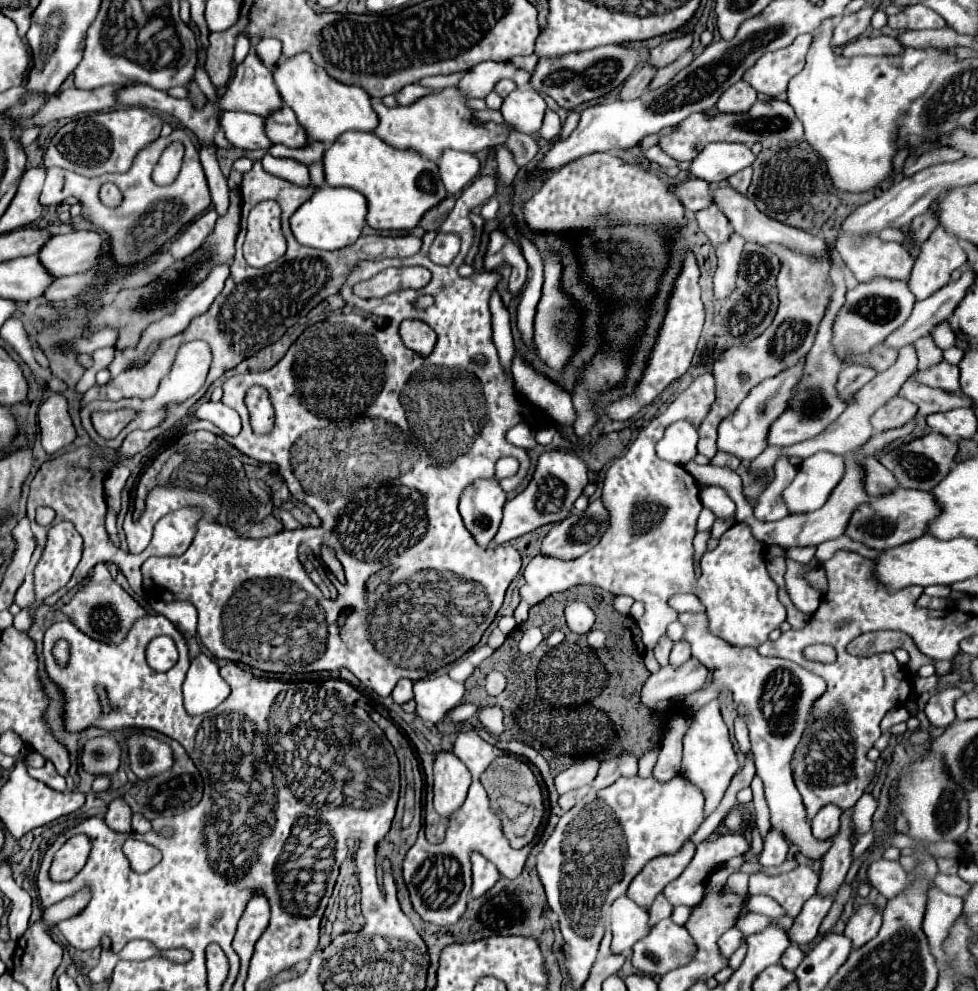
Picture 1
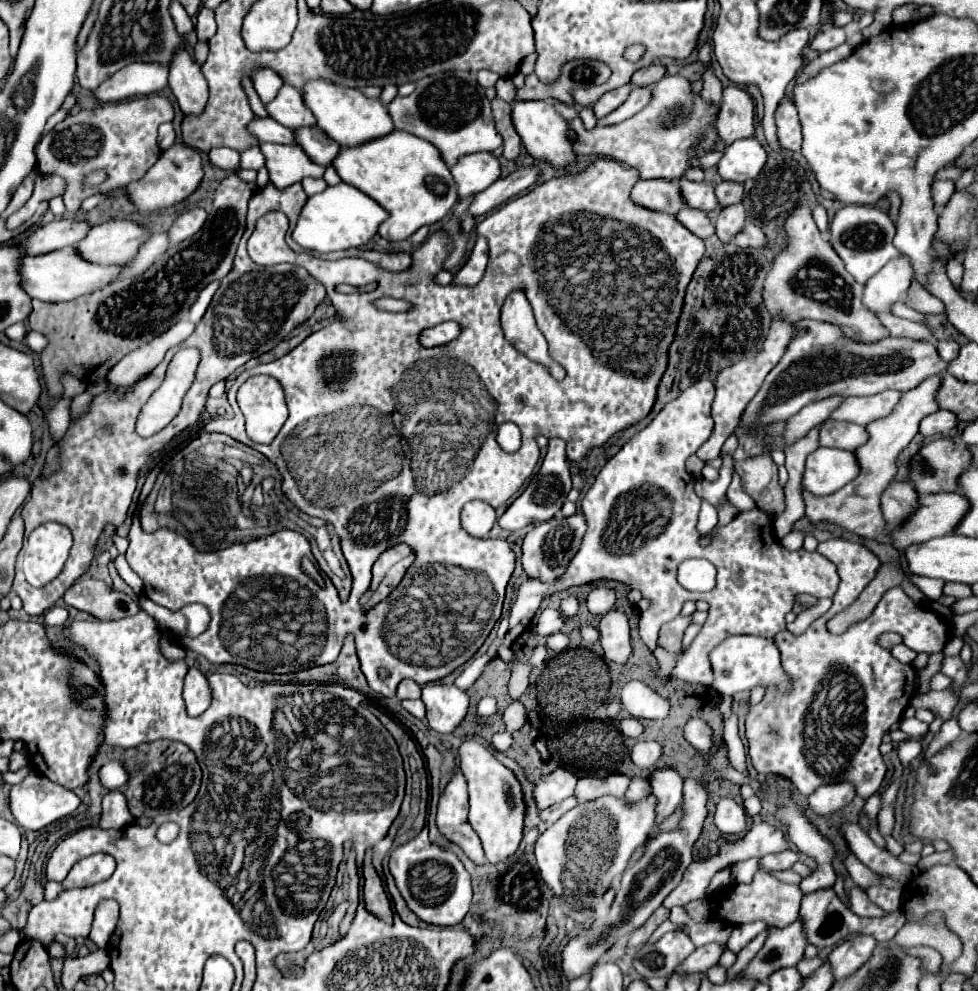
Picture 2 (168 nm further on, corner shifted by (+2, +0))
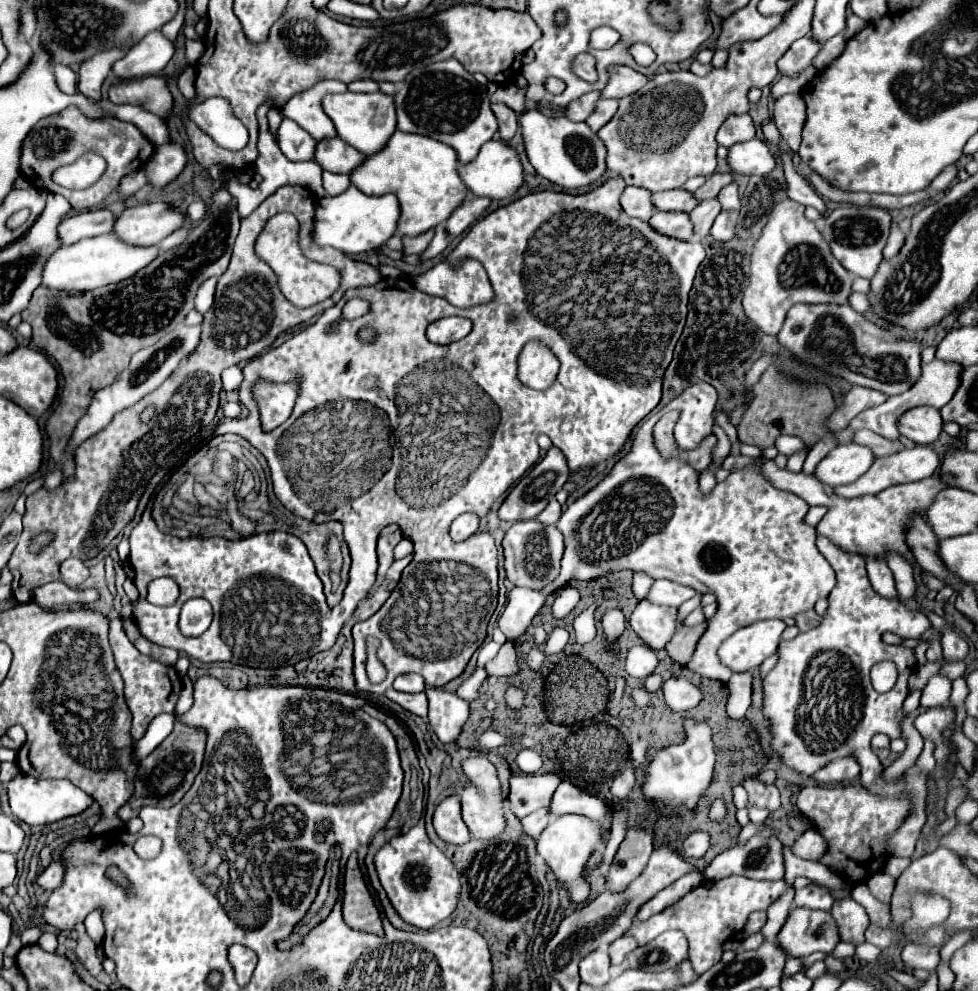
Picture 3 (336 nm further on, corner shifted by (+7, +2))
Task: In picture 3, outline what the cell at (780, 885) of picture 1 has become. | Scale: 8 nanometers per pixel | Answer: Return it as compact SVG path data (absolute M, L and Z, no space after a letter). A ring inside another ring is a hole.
M725 877L719 881L703 881L697 889L687 893L681 901L663 909L659 915L649 917L647 921L633 921L631 929L625 935L631 935L639 945L647 945L667 929L679 929L689 939L689 961L695 975L703 975L715 963L721 961L723 945L747 923L747 917L753 911L767 909L781 893L785 891L785 881L755 881L747 877Z

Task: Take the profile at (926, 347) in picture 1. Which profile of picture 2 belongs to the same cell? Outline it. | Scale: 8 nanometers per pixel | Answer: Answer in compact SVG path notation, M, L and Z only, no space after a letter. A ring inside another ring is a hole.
M892 313L890 315L882 315L880 321L890 331L892 337L906 337L906 339L916 339L916 341L930 341L934 337L932 331L928 331L926 325L900 319L900 317L892 315Z

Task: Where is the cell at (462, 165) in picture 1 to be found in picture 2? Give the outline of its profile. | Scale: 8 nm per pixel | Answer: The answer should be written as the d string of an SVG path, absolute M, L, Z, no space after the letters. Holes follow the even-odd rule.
M472 153L462 155L450 171L456 181L458 197L464 199L492 185L500 177L500 163L492 153Z

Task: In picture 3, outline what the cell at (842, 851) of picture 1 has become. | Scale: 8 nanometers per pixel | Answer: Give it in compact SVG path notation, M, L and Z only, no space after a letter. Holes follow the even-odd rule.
M795 909L775 941L787 949L787 957L803 959L815 951L831 953L839 943L839 931L831 913Z

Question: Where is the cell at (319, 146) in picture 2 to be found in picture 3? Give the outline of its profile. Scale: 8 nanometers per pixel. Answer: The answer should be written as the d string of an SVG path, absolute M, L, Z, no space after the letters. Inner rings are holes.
M339 137L319 141L317 151L315 151L315 161L323 169L333 171L333 173L345 173L345 175L355 171L355 167L359 167L365 159L367 155L359 153L355 147L347 145Z

